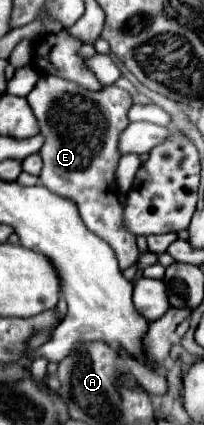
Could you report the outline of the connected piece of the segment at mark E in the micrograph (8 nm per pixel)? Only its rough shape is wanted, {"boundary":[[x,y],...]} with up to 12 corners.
{"boundary":[[42,76],[26,100],[46,138],[40,182],[134,266],[116,138],[130,94]]}

